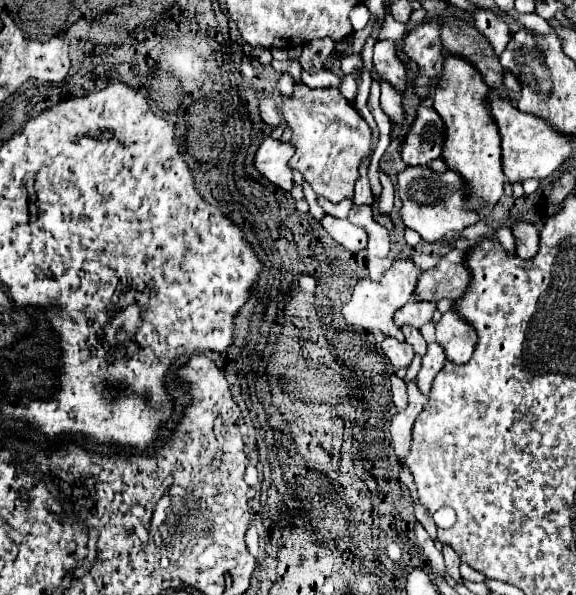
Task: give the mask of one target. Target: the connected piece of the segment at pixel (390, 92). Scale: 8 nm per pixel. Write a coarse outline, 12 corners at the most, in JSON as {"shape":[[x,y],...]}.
{"shape":[[382,82],[382,110],[392,124],[402,124],[406,112],[402,94]]}

